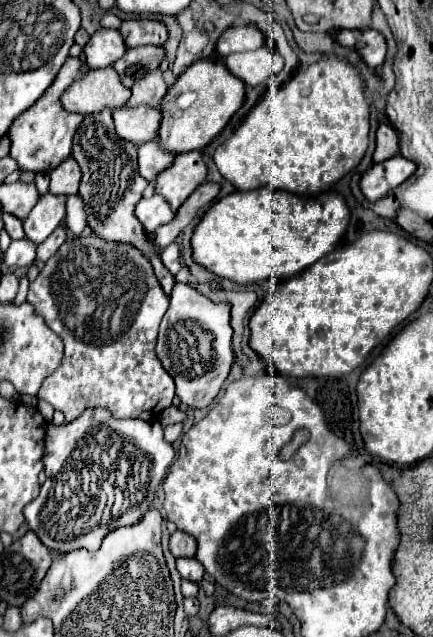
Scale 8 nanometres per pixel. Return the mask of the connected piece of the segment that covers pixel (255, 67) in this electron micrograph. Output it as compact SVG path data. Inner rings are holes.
M262 46L250 52L230 54L226 58L226 66L246 86L258 86L268 78L272 78L274 74L278 74L284 68L284 60L274 48Z

